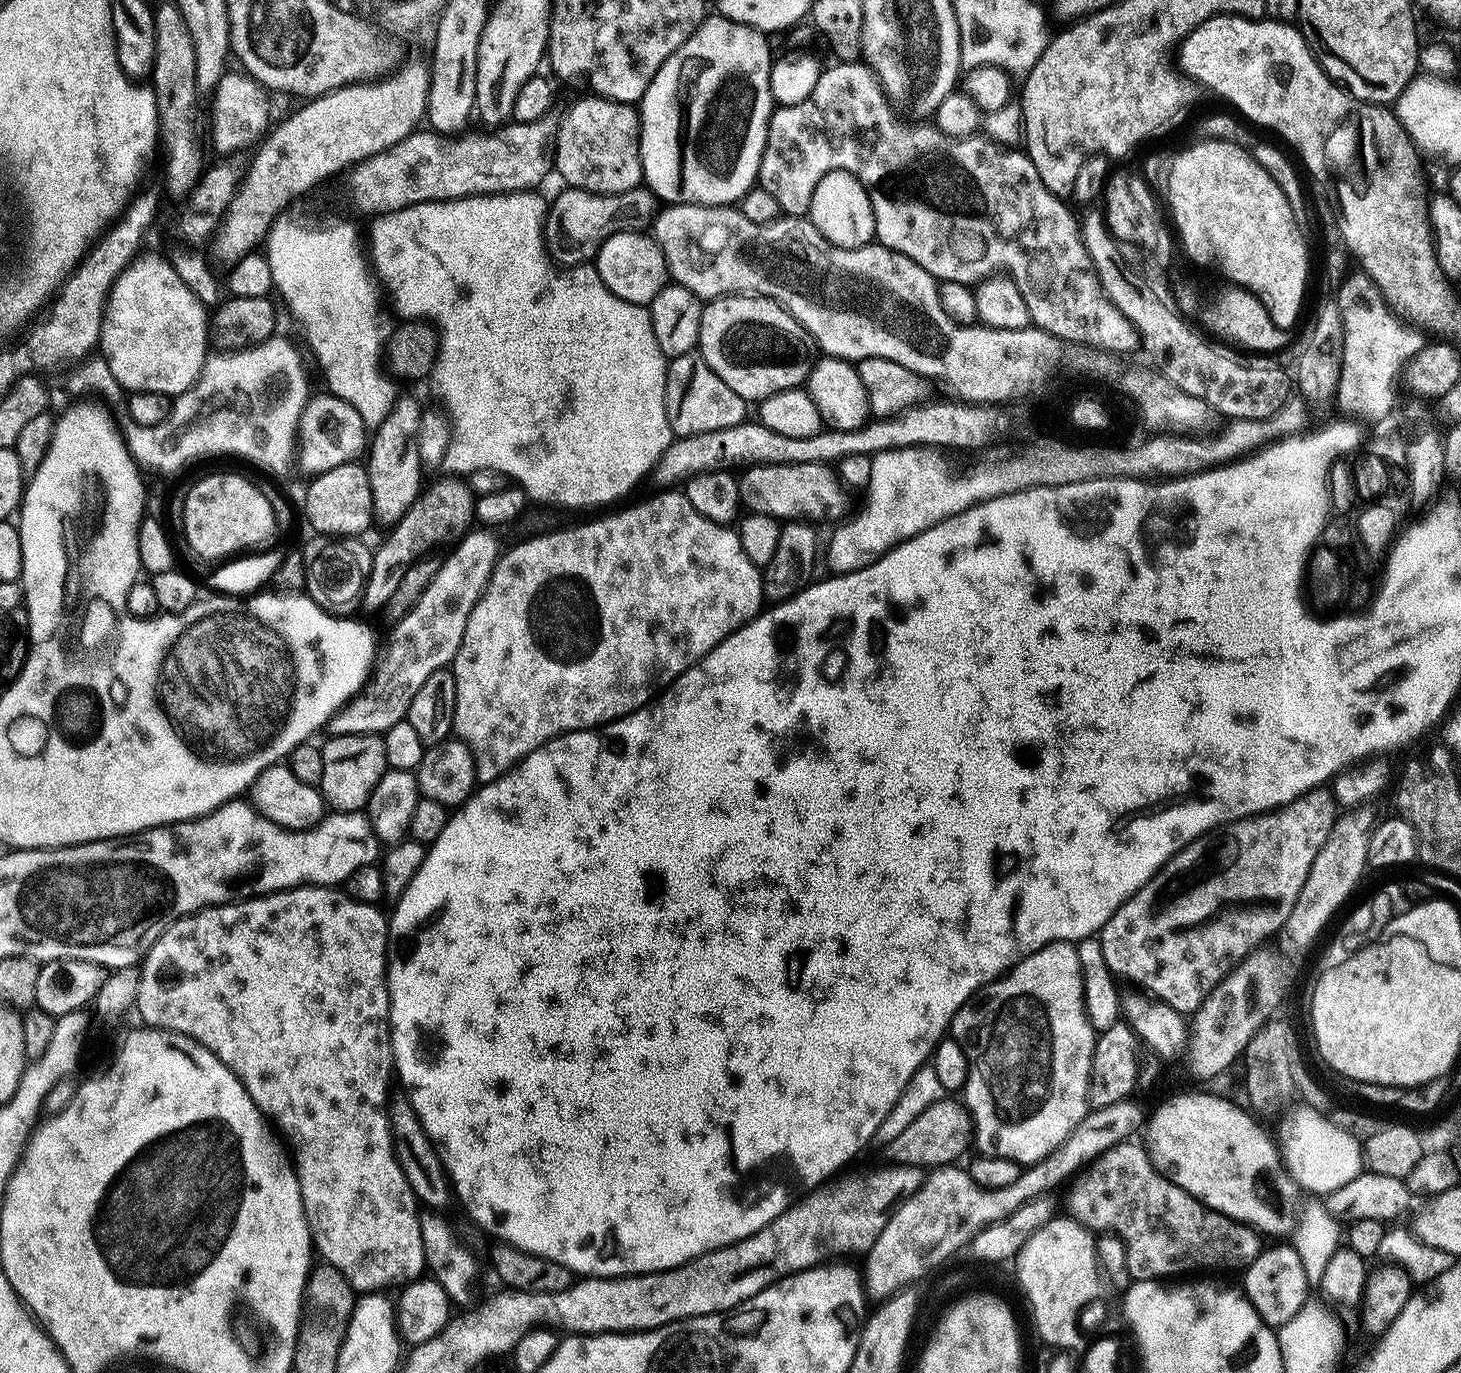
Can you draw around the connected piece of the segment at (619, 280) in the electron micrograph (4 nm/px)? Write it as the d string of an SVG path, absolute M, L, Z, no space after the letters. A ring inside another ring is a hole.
M636 231L619 232L616 236L608 237L599 245L594 267L605 286L618 294L618 298L648 306L665 291L664 283L668 278L670 280L670 261L664 249L651 235L643 236Z

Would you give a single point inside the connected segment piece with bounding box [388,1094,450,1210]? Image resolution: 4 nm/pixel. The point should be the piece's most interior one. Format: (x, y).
(421, 1166)

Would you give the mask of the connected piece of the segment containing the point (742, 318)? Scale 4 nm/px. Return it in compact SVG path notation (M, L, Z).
M729 296L723 304L724 312L720 308L710 312L711 319L721 319L724 327L724 353L710 360L718 378L749 402L763 402L780 392L799 389L814 367L813 345L803 324L766 296Z

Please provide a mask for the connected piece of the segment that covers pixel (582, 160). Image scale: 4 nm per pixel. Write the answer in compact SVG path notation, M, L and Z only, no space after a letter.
M599 98L600 100L590 100L586 104L580 106L576 110L576 116L580 121L576 124L576 129L573 132L568 132L564 136L562 144L562 152L560 154L560 172L564 175L564 184L570 188L581 188L587 192L603 192L606 196L618 196L621 194L629 194L635 190L639 184L645 179L646 173L644 171L644 157L640 151L640 125L642 123L642 116L639 111L631 104L618 104L607 98Z

